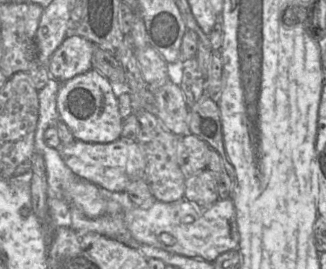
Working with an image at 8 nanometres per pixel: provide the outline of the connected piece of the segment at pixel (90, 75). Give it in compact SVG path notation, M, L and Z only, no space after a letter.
M96 69L62 82L57 94L59 119L70 129L76 140L88 143L111 143L121 138L122 117L118 108L118 91Z

